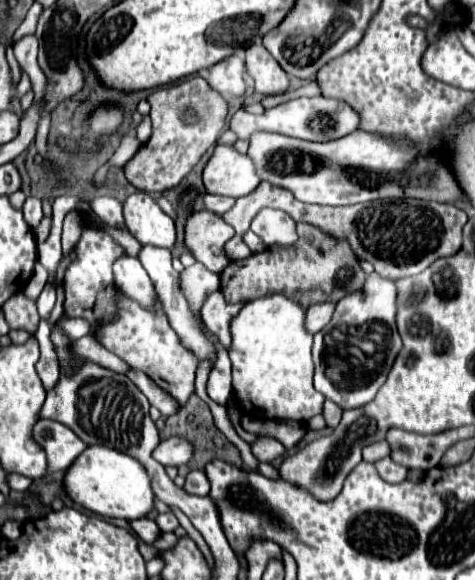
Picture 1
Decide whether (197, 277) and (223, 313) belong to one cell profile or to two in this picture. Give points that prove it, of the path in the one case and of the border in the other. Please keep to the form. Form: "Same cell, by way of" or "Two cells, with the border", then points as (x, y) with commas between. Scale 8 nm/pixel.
Two cells, with the border (200, 320), (201, 309), (208, 296), (221, 290)

